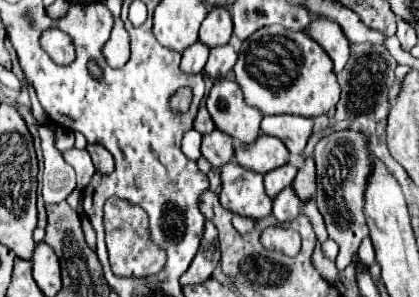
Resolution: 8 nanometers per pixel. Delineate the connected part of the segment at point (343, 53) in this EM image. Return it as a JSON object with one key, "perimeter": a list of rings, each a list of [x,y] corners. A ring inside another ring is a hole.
{"perimeter":[[[314,17],[314,21],[310,21],[310,27],[306,27],[304,31],[328,53],[334,63],[334,71],[342,71],[350,57],[350,43],[342,33],[342,27],[326,17]]]}

